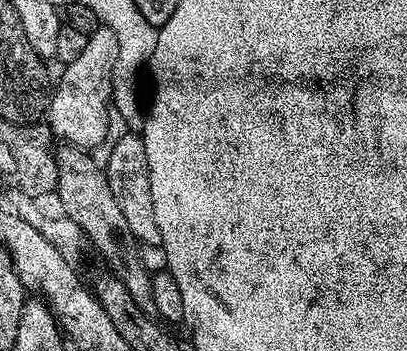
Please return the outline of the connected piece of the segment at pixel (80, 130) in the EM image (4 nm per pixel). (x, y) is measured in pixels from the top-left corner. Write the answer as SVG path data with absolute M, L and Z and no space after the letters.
M101 25L94 33L86 36L80 57L65 64L63 71L66 72L59 83L57 80L48 108L48 126L59 140L83 149L98 147L105 141L112 118L113 67L118 56L119 42L116 41L116 34Z

